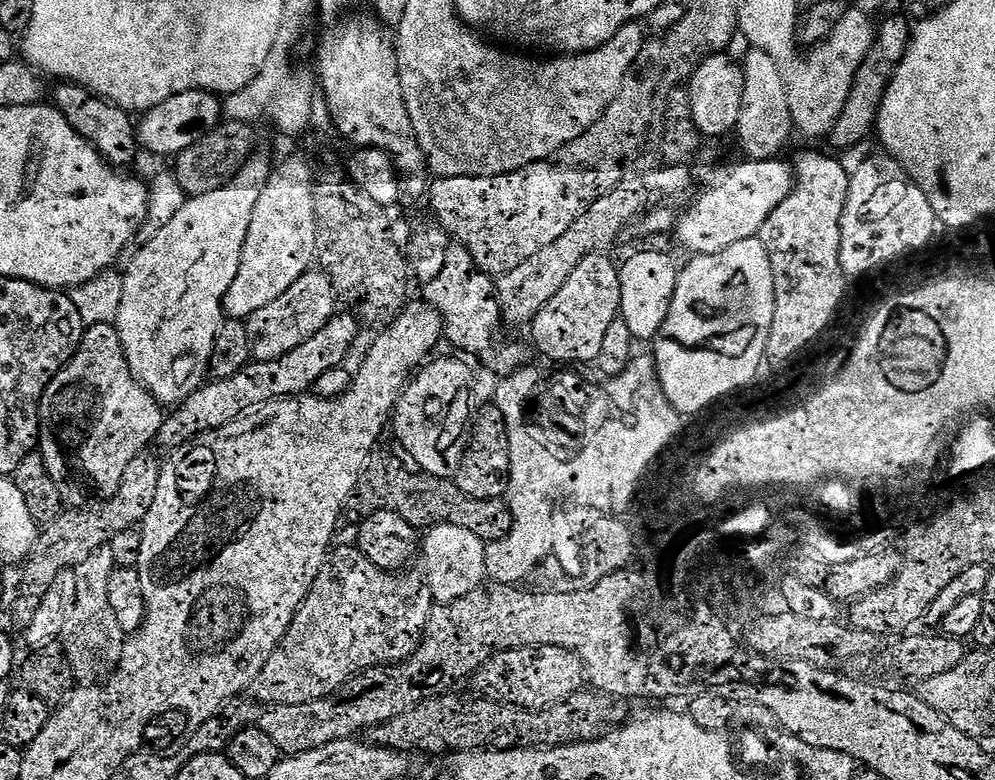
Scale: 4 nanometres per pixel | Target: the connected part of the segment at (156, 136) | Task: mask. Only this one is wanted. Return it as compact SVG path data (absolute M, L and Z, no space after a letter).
M203 88L174 94L166 102L158 102L149 112L143 113L138 120L138 139L141 149L156 156L175 158L182 150L194 146L208 132L213 132L222 120L222 100L217 93Z

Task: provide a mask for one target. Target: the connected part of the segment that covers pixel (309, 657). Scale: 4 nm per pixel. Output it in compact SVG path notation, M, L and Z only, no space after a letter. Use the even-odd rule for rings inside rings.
M359 547L338 548L325 560L314 586L304 599L304 605L296 611L288 633L274 654L270 654L270 662L266 662L262 674L258 674L252 684L250 692L257 701L263 704L300 704L324 699L339 691L360 672L376 669L380 665L398 665L420 649L434 607L427 575L413 570L403 574L384 572L374 566L370 558L363 556ZM336 648L341 648L348 655L344 660L348 668L336 668Z

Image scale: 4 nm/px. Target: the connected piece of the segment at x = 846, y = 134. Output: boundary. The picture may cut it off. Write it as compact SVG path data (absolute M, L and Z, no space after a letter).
M892 14L889 16L890 18L886 19L882 26L879 25L876 40L871 46L870 53L863 60L863 64L855 76L850 98L846 100L846 106L843 107L838 122L832 127L832 131L828 135L829 142L832 142L836 150L846 150L873 135L888 83L895 74L898 65L901 64L902 58L909 55L913 33L912 26L904 18L905 15Z

